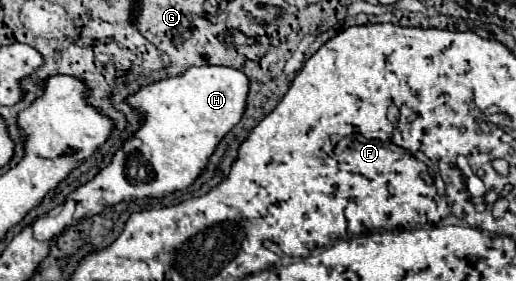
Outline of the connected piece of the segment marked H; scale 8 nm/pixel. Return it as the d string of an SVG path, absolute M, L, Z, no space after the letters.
M190 67L184 75L162 79L128 97L128 103L144 115L144 125L124 143L124 151L118 151L108 167L68 197L76 201L74 223L120 201L166 197L190 187L206 169L216 145L242 119L248 91L250 79L240 69Z

